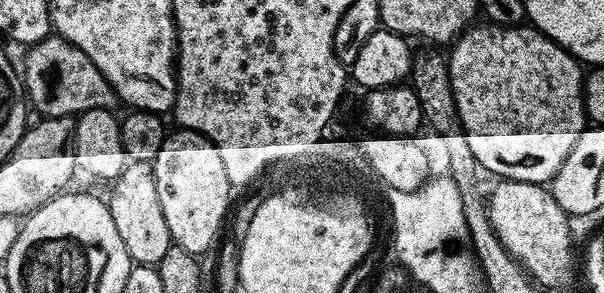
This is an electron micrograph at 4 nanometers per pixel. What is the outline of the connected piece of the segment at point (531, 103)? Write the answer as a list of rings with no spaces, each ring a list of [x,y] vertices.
[[[476,23],[465,29],[451,46],[452,54],[447,54],[450,83],[456,100],[456,114],[460,116],[460,125],[468,135],[470,151],[474,151],[474,159],[481,170],[493,173],[493,178],[514,181],[525,181],[530,184],[544,185],[551,182],[553,175],[566,163],[566,155],[570,155],[570,147],[578,139],[578,135],[586,127],[584,109],[584,83],[585,74],[580,73],[581,62],[577,61],[571,53],[567,53],[562,46],[550,40],[545,33],[535,27],[509,27],[506,25],[493,25],[491,23]]]

